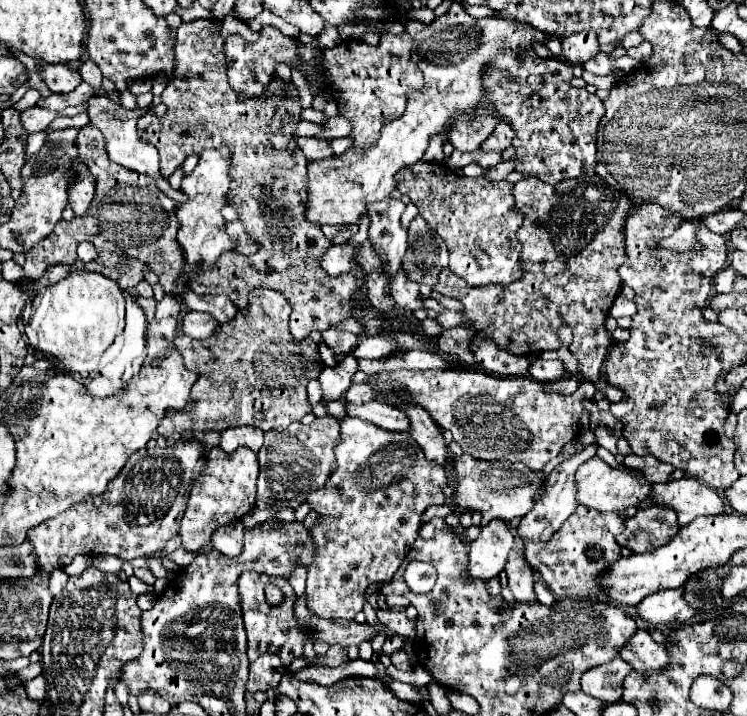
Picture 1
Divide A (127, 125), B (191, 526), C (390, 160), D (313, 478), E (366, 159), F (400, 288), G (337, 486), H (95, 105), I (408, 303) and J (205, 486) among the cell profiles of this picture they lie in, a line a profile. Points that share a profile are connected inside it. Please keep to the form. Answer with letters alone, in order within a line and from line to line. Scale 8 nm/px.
A H
B J
C E
D
F I
G

